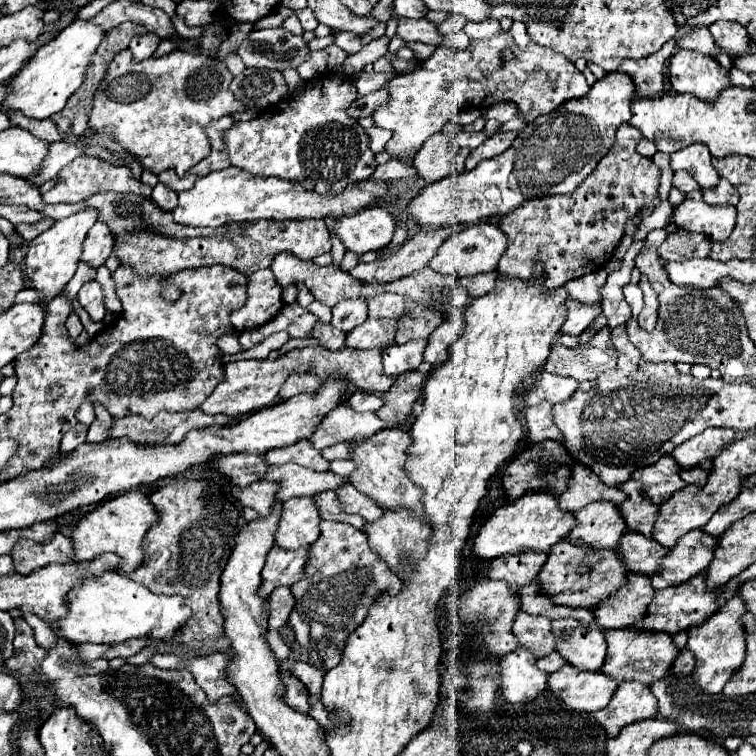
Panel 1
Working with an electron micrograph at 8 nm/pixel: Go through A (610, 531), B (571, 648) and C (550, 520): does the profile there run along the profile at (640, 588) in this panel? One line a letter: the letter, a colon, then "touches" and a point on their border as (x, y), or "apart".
A: apart
B: touches (599, 626)
C: apart

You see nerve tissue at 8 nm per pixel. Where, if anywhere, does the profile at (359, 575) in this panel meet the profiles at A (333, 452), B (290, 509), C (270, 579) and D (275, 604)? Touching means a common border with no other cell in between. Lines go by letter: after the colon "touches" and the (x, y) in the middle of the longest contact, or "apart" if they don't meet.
A: apart
B: touches (318, 535)
C: touches (303, 568)
D: touches (292, 596)

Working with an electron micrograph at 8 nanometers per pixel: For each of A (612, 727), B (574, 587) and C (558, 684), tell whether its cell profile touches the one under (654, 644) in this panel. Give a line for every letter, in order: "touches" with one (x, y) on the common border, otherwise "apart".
A: touches (635, 680)
B: apart
C: touches (609, 676)

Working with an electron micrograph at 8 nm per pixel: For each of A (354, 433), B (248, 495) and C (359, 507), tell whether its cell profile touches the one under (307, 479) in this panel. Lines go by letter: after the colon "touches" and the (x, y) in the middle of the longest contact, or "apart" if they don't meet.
A: apart
B: touches (276, 484)
C: touches (340, 485)

